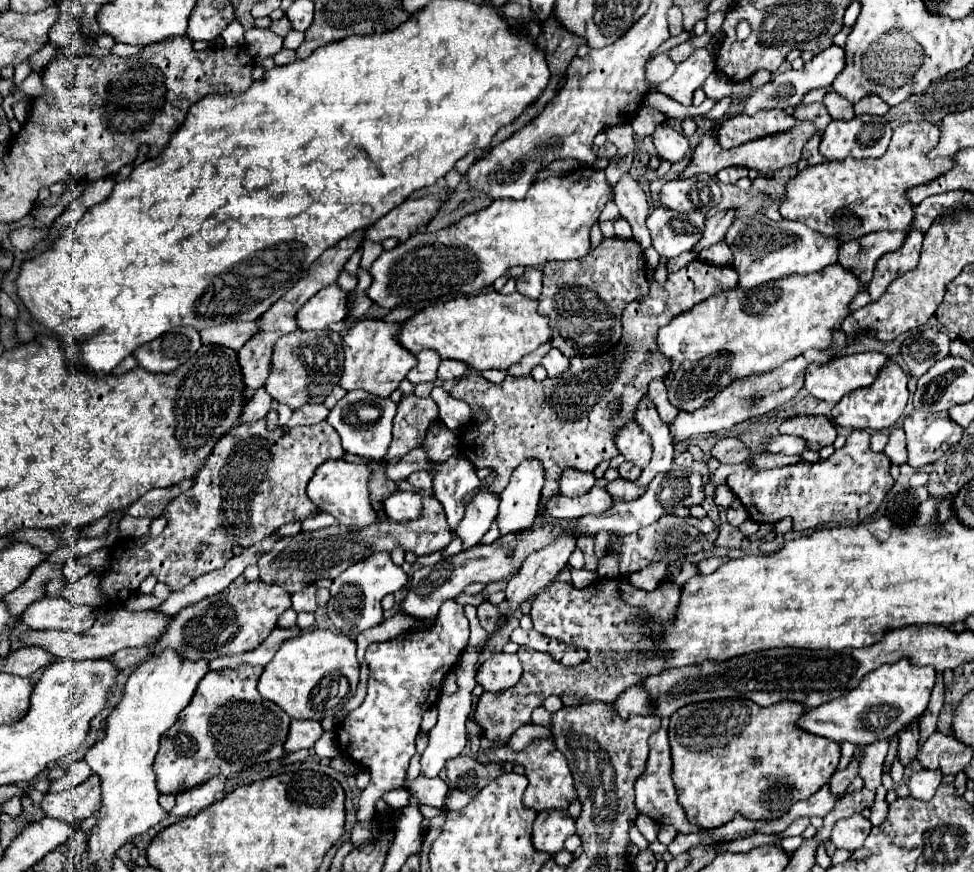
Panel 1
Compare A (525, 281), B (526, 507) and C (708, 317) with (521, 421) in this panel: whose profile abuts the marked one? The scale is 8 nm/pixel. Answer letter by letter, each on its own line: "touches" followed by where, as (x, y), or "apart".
A: apart
B: touches (544, 475)
C: touches (675, 317)

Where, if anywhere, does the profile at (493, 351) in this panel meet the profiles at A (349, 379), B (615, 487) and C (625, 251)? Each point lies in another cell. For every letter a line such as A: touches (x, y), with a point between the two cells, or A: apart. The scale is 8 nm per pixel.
A: touches (402, 344)
B: apart
C: touches (548, 319)

